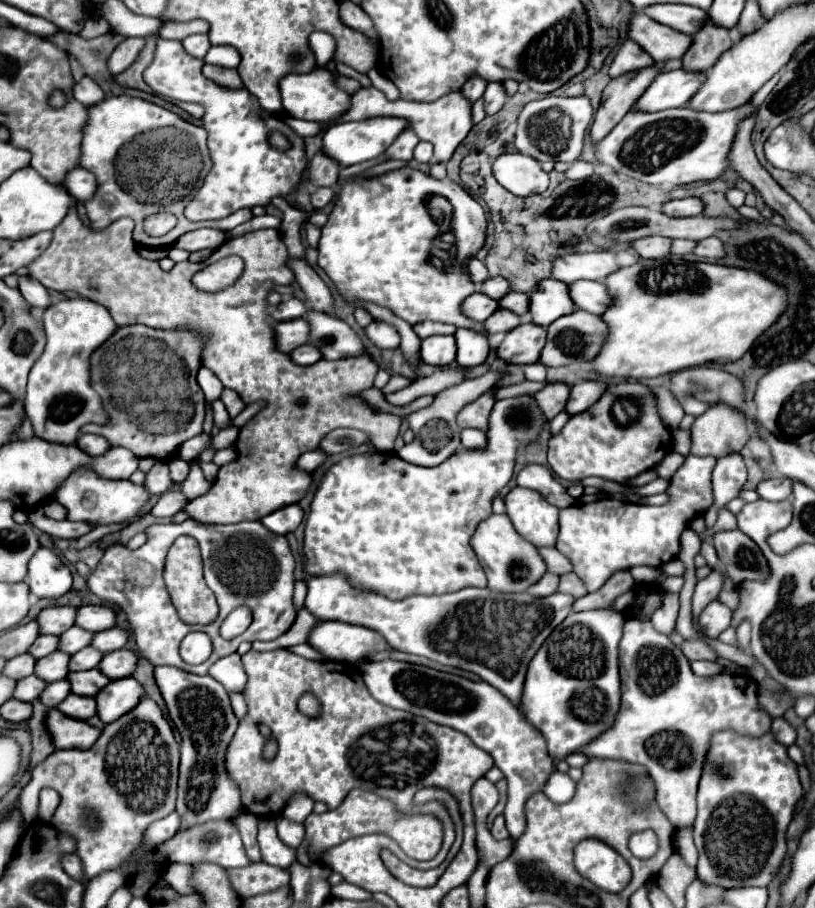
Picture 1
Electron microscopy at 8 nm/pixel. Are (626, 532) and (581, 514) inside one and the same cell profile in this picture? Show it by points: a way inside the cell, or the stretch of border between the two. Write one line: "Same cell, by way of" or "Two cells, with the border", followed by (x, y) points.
Same cell, by way of (604, 520)

